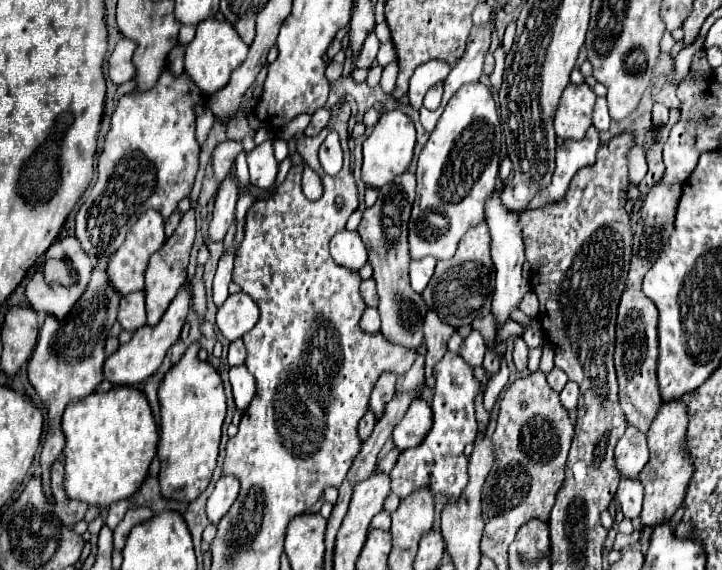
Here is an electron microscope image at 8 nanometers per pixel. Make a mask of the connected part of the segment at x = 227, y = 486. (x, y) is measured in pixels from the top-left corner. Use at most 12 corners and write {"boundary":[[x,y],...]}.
{"boundary":[[220,476],[206,502],[212,524],[230,510],[240,484],[234,476]]}

